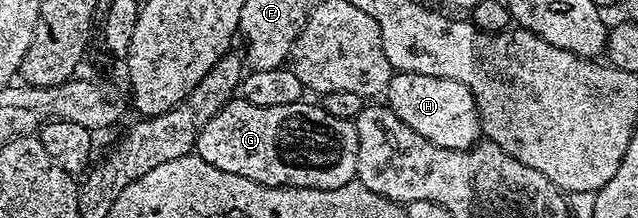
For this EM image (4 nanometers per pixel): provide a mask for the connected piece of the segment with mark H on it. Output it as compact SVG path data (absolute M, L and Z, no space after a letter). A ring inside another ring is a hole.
M393 72L386 90L388 108L406 123L422 139L430 139L438 147L469 149L481 140L480 112L472 92L454 79L442 79L438 75Z

